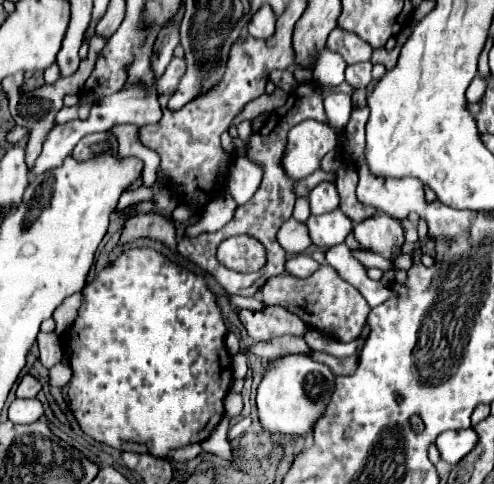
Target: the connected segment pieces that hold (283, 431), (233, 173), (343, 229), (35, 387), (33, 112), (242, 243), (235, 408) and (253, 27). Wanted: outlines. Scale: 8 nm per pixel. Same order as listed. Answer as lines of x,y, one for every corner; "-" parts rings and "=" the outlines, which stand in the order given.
286,354
274,360
258,386
258,418
264,432
276,436
300,436
310,434
324,416
332,392
336,390
336,376
326,364
318,364
308,356
=
236,158
226,176
226,190
236,200
236,204
246,204
258,190
262,180
262,170
246,158
=
334,210
322,216
310,216
306,226
310,228
310,238
320,248
332,248
342,244
352,230
352,220
344,216
342,210
=
26,374
26,376
20,380
20,384
18,384
16,396
18,396
18,398
34,398
40,390
42,390
42,384
40,384
32,374
=
94,34
94,36
90,38
90,50
88,50
88,56
80,62
80,68
78,68
72,76
60,78
56,84
50,84
50,86
44,84
44,86
40,86
40,88
36,88
36,90
32,90
32,92
22,94
22,90
10,90
10,92
8,92
8,80
2,80
2,88
4,88
4,92
6,92
6,96
8,96
8,102
10,102
10,114
12,114
14,122
20,124
20,126
30,128
28,146
26,146
26,164
28,164
28,168
34,168
34,162
36,162
36,158
40,156
42,142
44,142
44,138
46,138
46,134
48,134
48,128
54,126
54,114
64,106
64,104
62,104
64,94
78,94
78,92
80,92
80,88
84,86
84,82
86,82
88,76
92,74
94,64
96,64
96,58
98,58
98,54
102,52
102,48
104,48
106,42
108,42
108,40
102,40
100,36
=
232,236
218,246
216,258
220,260
220,264
236,272
256,272
264,268
262,264
266,260
266,252
256,238
=
228,392
224,398
224,406
226,406
228,416
238,416
242,410
242,396
236,392
=
262,4
262,8
252,16
252,20
248,24
248,32
254,38
266,40
268,36
272,36
274,24
276,24
276,16
274,16
272,8
268,4

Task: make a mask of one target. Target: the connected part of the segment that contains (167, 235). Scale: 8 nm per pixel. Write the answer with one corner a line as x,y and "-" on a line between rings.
140,214
130,220
126,220
120,242
118,244
128,244
138,238
150,238
162,242
166,248
176,252
176,234
174,234
174,224
168,216
162,214

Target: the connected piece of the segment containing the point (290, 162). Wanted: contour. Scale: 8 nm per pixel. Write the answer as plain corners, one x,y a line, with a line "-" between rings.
306,120
288,132
288,144
282,156
284,170
300,180
320,168
326,152
336,148
336,134
328,124

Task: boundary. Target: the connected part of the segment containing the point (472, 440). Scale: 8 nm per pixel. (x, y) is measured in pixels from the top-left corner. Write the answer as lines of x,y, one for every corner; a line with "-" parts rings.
466,428
466,430
448,430
448,432
442,432
436,440
436,446
440,450
440,456
444,462
448,464
458,464
458,460
462,460
474,446
476,446
476,432
474,428

